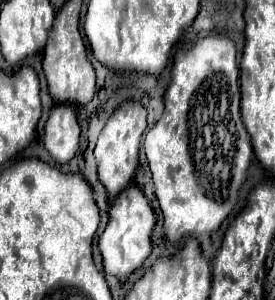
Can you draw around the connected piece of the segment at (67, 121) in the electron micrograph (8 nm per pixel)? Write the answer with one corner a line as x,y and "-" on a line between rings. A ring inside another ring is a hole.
56,105
44,129
44,147
58,163
68,163
80,149
80,125
72,105

